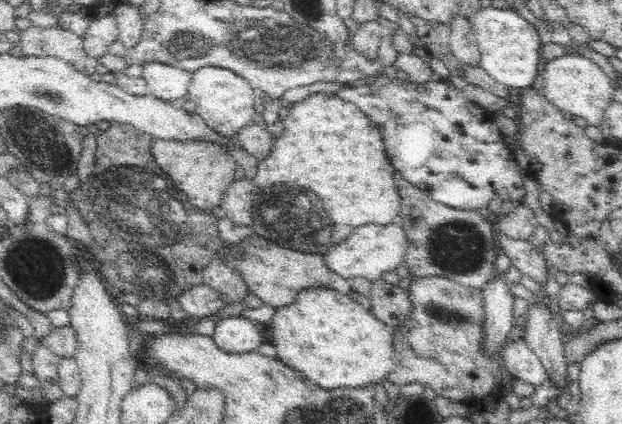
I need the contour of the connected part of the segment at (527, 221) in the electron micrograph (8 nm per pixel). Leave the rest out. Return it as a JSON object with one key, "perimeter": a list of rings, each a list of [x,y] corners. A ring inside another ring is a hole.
{"perimeter":[[[523,204],[514,207],[508,215],[498,215],[495,219],[495,227],[513,240],[527,241],[538,226],[534,211]]]}

